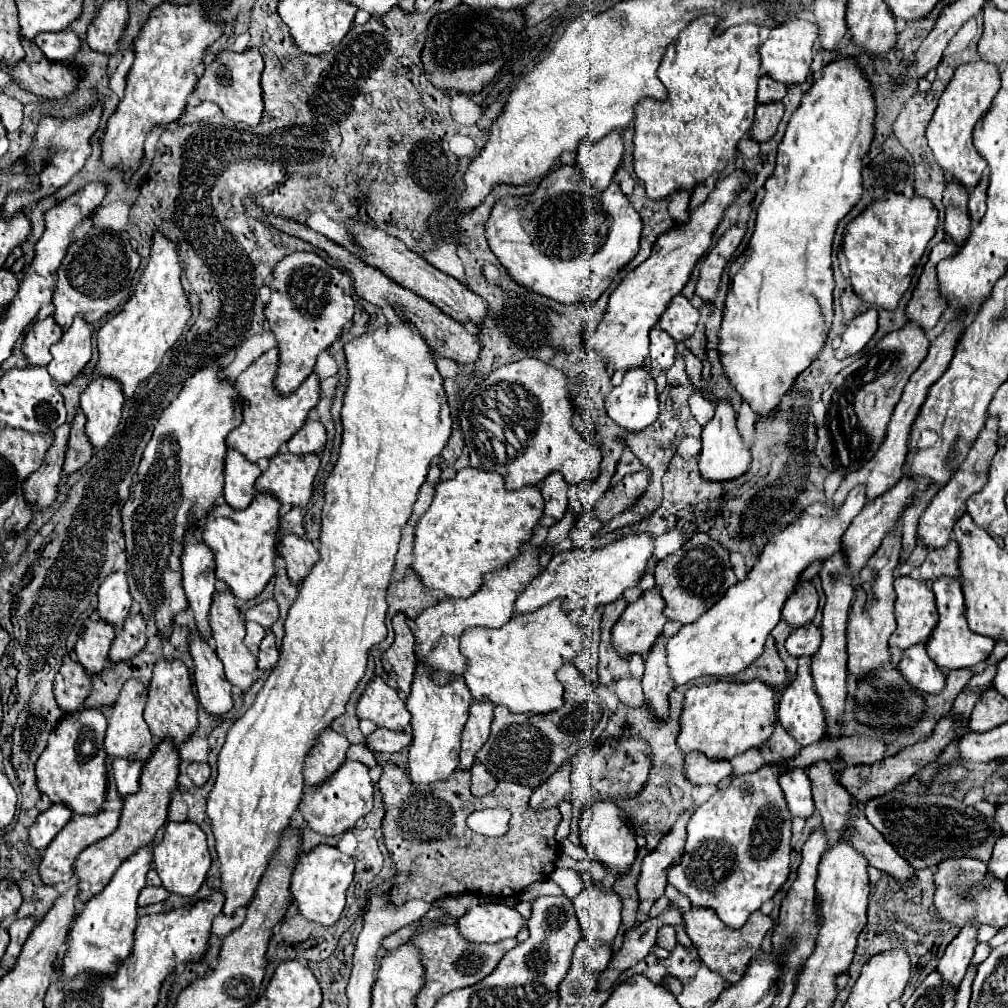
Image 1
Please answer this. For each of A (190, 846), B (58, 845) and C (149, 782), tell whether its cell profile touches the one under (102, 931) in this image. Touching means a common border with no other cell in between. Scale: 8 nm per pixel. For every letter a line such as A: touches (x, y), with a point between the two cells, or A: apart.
A: touches (152, 855)
B: apart
C: touches (115, 869)

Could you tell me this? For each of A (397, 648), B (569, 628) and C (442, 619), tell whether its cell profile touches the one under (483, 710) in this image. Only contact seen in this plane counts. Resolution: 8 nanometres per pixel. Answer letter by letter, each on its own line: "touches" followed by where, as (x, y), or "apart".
A: apart
B: touches (486, 701)
C: apart

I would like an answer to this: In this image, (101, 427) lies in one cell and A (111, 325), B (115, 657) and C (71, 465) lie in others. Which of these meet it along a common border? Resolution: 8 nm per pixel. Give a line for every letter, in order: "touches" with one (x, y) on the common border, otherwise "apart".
A: touches (114, 379)
B: apart
C: touches (86, 431)

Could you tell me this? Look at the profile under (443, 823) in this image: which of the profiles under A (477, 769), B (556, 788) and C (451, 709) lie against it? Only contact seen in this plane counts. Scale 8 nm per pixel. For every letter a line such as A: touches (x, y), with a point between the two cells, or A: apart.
A: touches (474, 794)
B: touches (534, 808)
C: touches (428, 782)

